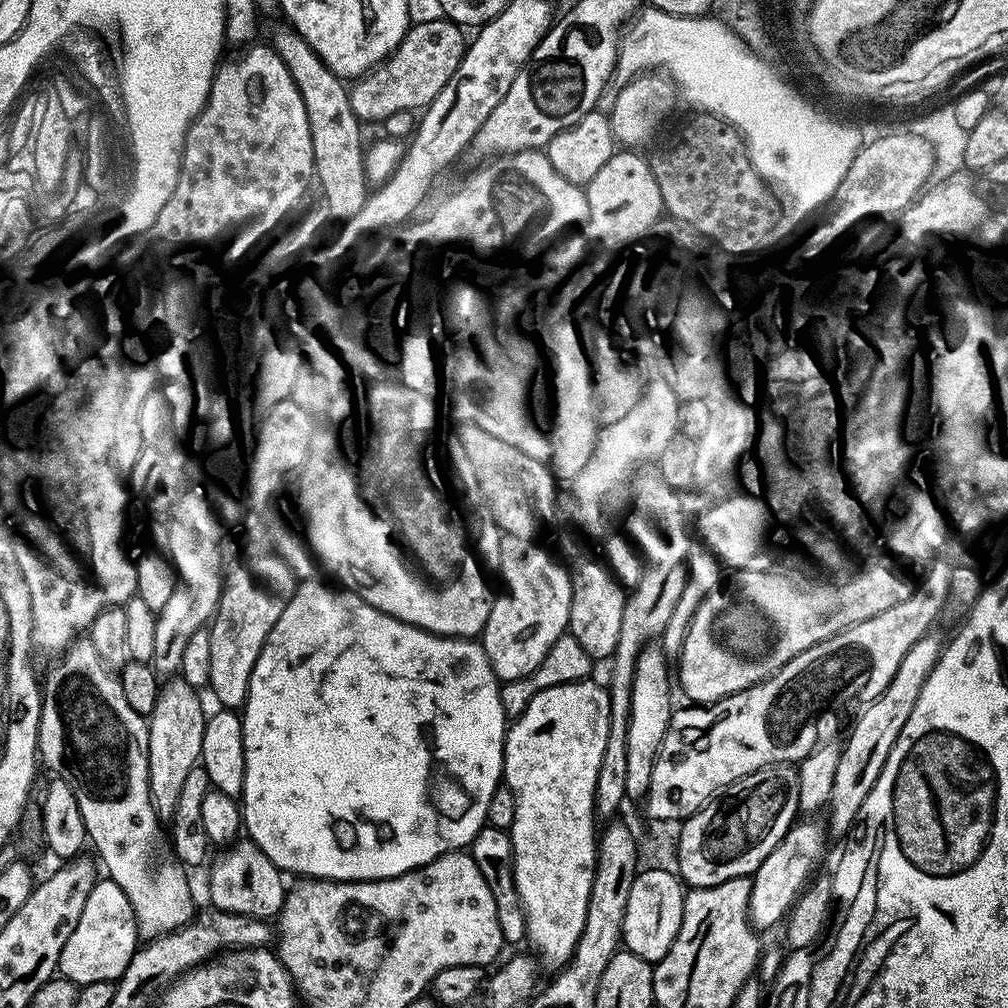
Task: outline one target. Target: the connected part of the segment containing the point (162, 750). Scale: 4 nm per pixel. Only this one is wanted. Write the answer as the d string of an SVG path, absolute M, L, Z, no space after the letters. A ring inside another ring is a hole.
M172 678L161 687L158 702L151 716L147 717L148 726L148 785L152 795L152 805L156 808L161 821L171 821L178 806L178 794L186 774L200 764L202 750L202 730L206 711L200 705L201 693L190 687L185 680Z

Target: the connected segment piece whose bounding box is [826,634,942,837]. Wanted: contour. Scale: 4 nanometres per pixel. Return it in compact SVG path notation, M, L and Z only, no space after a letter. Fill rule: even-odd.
M935 634L918 638L918 642L914 642L914 646L906 650L902 662L898 662L898 670L894 670L894 678L890 678L890 686L886 686L886 690L878 694L875 702L867 704L853 721L855 724L841 747L832 799L826 809L826 815L828 815L826 828L831 835L833 832L834 835L843 837L851 833L856 819L860 816L862 802L866 802L866 794L870 794L874 782L878 782L878 774L885 765L894 742L902 732L906 718L910 718L918 702L918 694L922 694L922 686L926 678L930 678L934 666L940 660L941 651L942 640L940 644Z

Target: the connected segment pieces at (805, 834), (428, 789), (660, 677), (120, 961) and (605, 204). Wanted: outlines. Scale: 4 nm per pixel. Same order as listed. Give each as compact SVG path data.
M816 818L802 820L793 823L788 833L778 842L778 846L774 846L770 854L766 854L766 858L750 877L752 885L750 886L748 921L757 930L772 928L779 920L781 923L787 917L792 911L792 905L800 899L801 893L813 877L812 871L815 870L816 863L824 856L825 825L821 821L819 824Z
M297 583L296 593L290 598L286 610L282 610L282 615L278 617L278 622L274 622L274 630L270 630L270 634L258 654L258 662L254 662L254 670L250 674L248 698L245 700L242 709L244 757L246 758L246 774L244 775L244 791L242 793L242 824L246 829L247 835L252 843L259 846L266 854L266 858L270 858L270 862L274 862L274 866L280 869L281 873L289 874L288 872L293 872L296 878L311 878L313 880L389 880L395 876L406 874L415 868L420 868L423 864L429 864L431 860L447 852L467 849L475 836L479 834L480 829L485 827L490 798L494 795L494 790L501 787L504 774L506 717L500 701L501 681L497 680L483 647L472 638L436 636L433 632L416 628L412 624L402 622L398 618L394 618L390 614L370 606L370 602L366 602L354 592L341 590L339 587L336 587L337 589L327 588L324 584L316 583Z
M649 646L640 652L636 669L632 675L630 690L630 714L626 730L626 797L639 801L648 795L650 774L654 774L654 762L658 750L666 738L666 730L672 721L674 703L674 676L668 673L669 657L660 646Z
M97 879L90 890L90 898L86 898L86 906L82 906L82 918L78 918L74 934L70 934L66 946L62 946L59 975L73 980L78 986L103 980L119 981L137 947L138 933L130 898L126 898L122 886L112 880Z
M632 150L613 151L612 157L594 174L586 186L590 218L588 228L608 248L624 248L636 244L651 233L652 227L662 219L664 203L651 163Z

